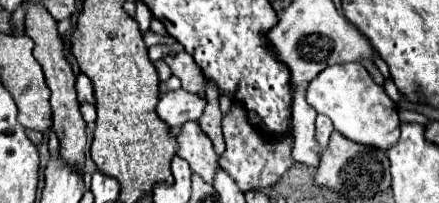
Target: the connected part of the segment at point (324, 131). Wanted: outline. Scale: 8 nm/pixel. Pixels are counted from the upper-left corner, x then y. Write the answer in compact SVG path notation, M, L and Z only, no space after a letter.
M318 115L316 117L316 141L318 141L320 149L326 149L328 137L330 137L332 131L334 131L334 127L332 127L330 119L326 115Z

